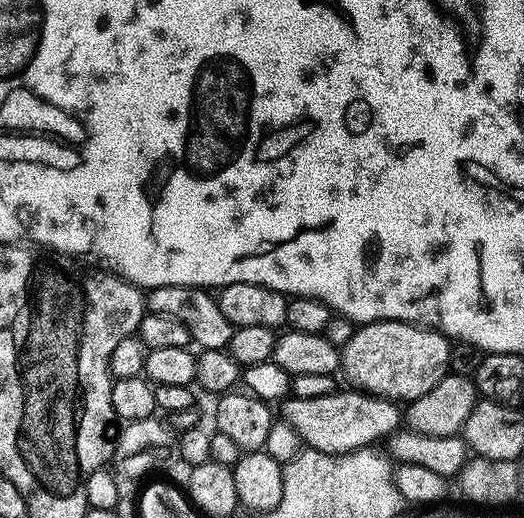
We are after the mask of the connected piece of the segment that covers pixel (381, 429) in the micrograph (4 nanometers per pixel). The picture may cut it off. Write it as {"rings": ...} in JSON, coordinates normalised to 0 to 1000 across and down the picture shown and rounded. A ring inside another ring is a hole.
{"rings":[[[641,753],[624,764],[601,768],[561,763],[534,782],[534,809],[548,813],[565,830],[584,867],[622,873],[634,880],[702,867],[718,859],[712,857],[718,849],[731,849],[760,832],[769,803],[752,774],[706,764],[687,753],[664,755]]]}

